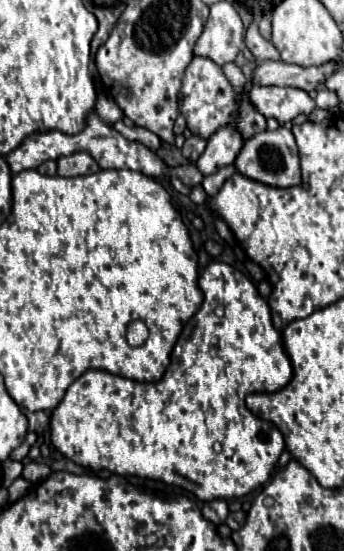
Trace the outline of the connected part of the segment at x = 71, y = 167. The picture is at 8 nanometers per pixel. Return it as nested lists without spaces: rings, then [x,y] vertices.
[[[72,153],[68,157],[60,157],[56,163],[60,177],[76,177],[76,175],[100,171],[98,163],[88,153]]]

